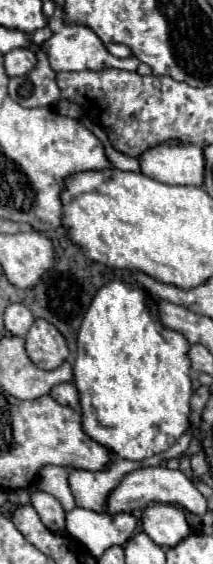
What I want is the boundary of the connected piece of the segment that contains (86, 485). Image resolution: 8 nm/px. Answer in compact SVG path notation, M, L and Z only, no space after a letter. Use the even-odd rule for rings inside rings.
M188 428L186 434L174 446L170 446L166 452L160 452L160 454L146 458L146 460L140 460L140 462L114 458L114 462L110 462L110 466L106 470L100 470L100 472L88 472L88 470L74 470L72 468L70 488L72 488L72 494L76 498L76 504L80 508L86 508L86 510L106 512L104 502L108 502L108 494L112 494L112 490L122 482L122 478L126 474L130 474L138 468L144 468L144 466L156 466L162 460L178 458L188 448L192 436L194 436L194 432Z

